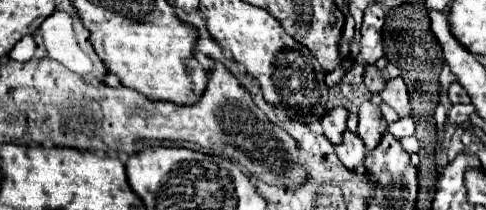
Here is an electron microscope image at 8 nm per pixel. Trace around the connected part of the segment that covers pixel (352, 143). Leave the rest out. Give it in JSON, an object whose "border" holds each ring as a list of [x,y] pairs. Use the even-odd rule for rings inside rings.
{"border":[[[346,129],[342,143],[336,145],[336,155],[348,169],[358,169],[364,161],[364,143],[360,141],[358,133],[352,133],[350,129]]]}

